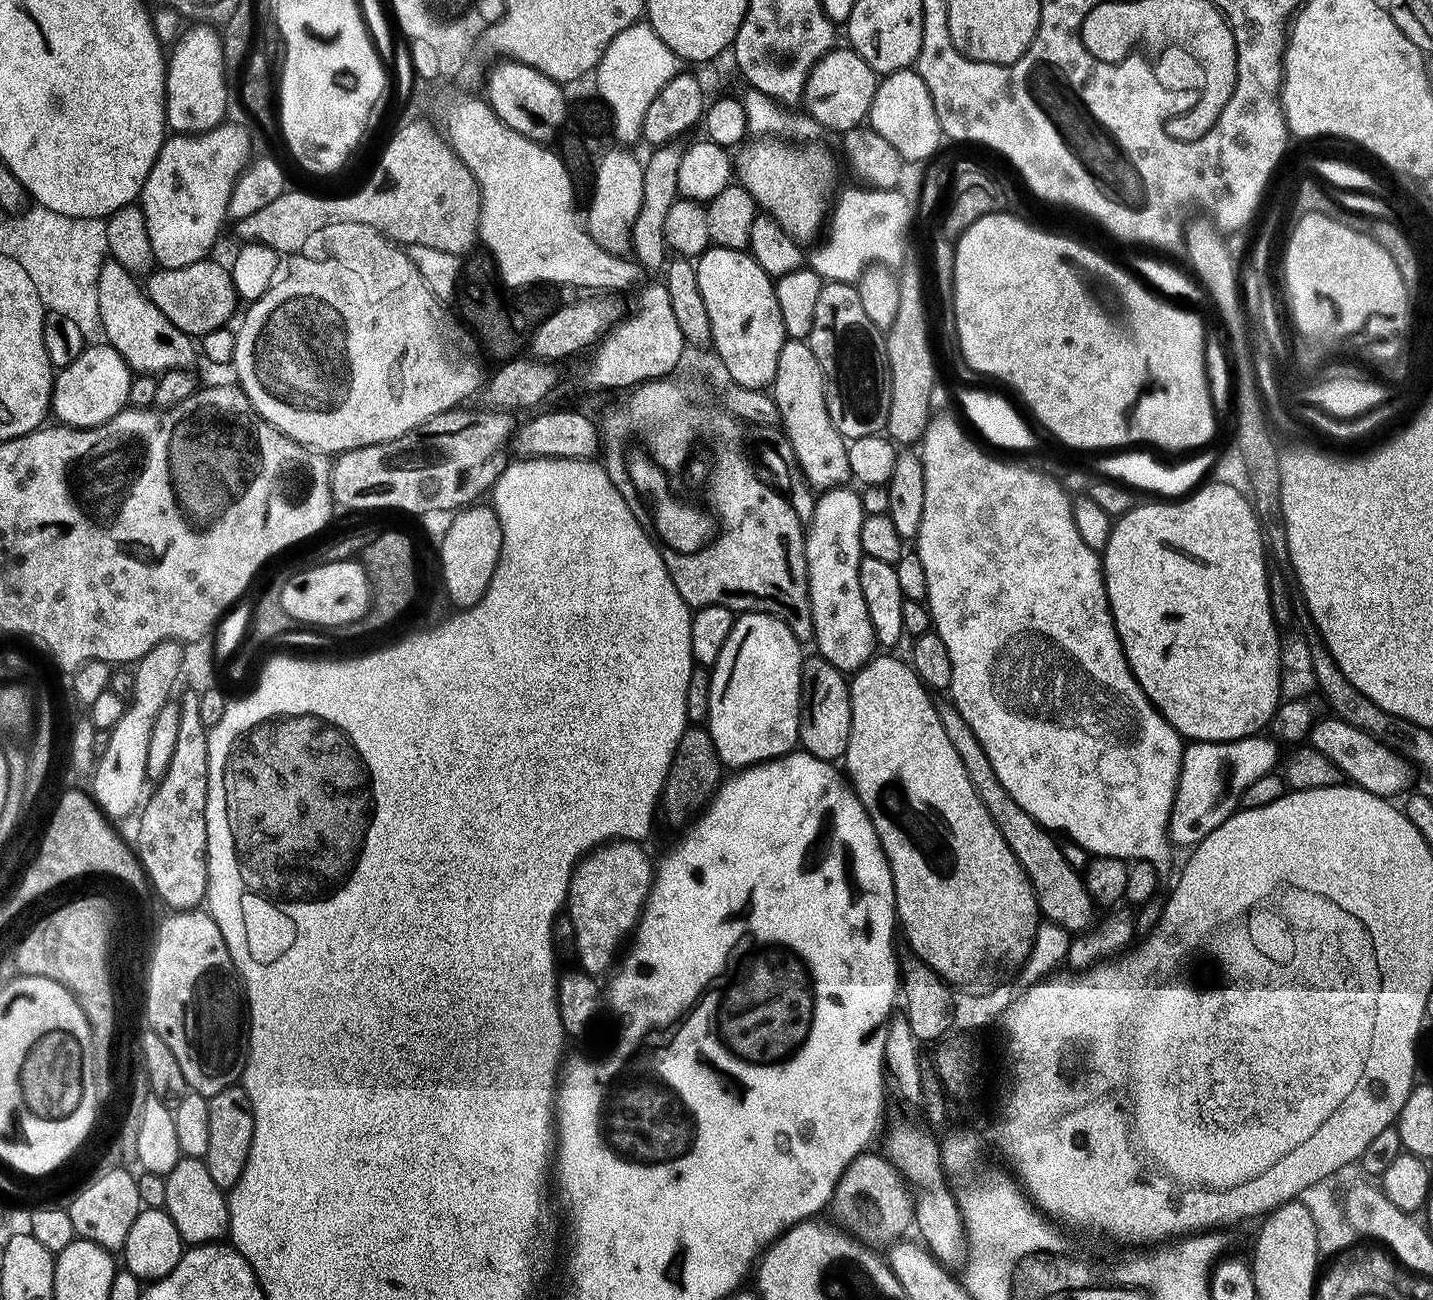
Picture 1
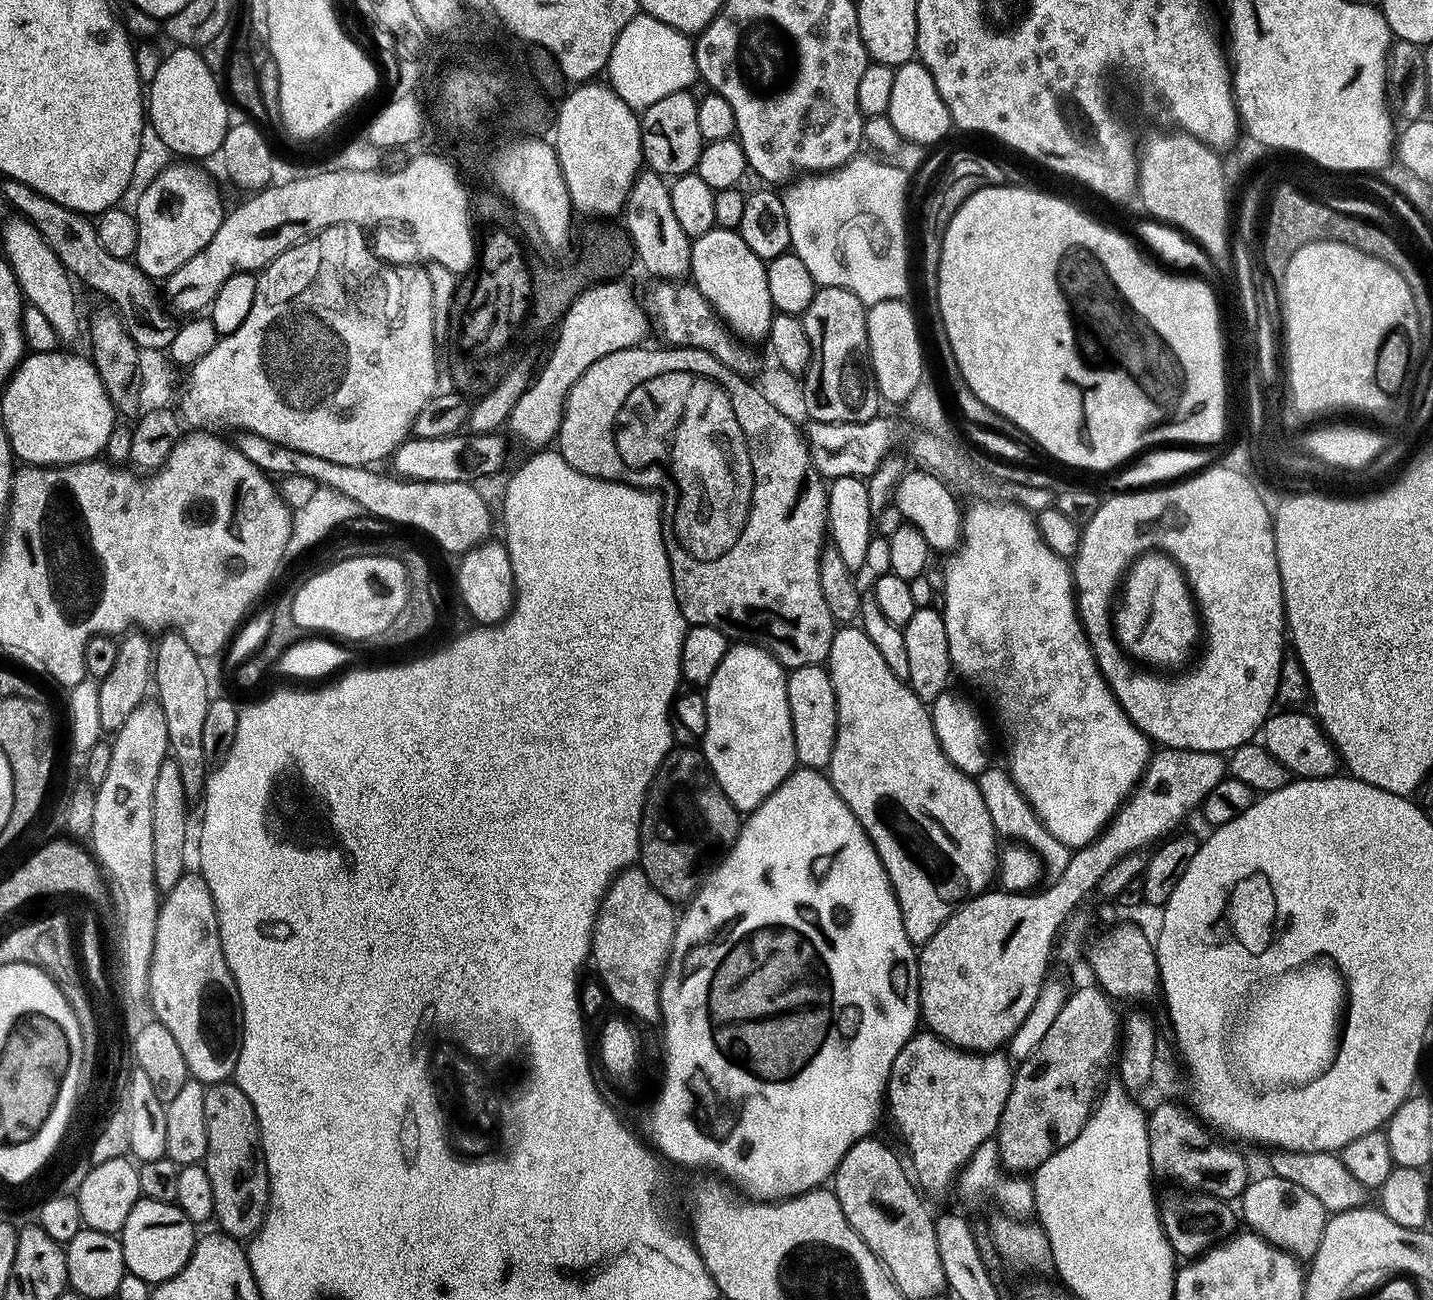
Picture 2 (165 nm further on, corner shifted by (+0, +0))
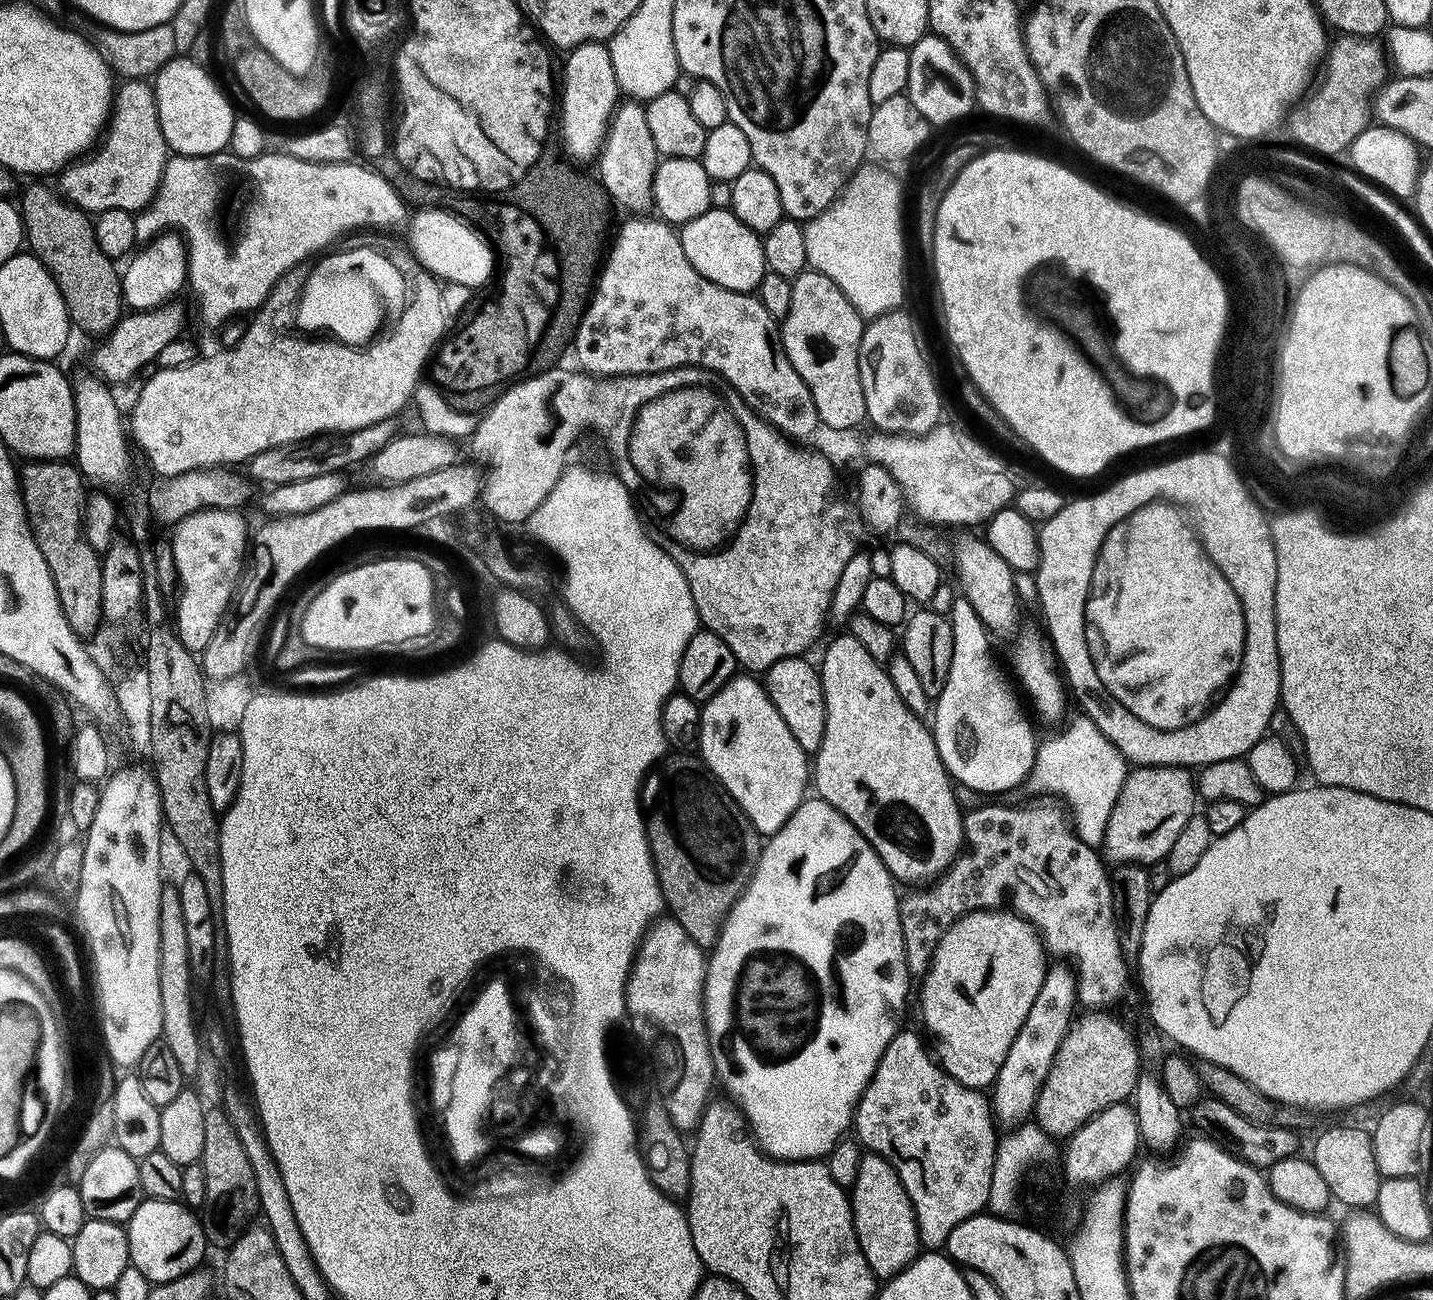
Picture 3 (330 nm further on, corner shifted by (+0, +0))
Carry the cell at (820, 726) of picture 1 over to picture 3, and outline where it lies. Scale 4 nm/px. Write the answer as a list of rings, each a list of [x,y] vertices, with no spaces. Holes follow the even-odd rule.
[[[803,655],[787,657],[785,660],[774,662],[763,673],[762,679],[768,687],[768,696],[772,699],[771,707],[777,716],[783,720],[790,734],[800,744],[806,754],[814,754],[820,748],[824,737],[824,719],[826,706],[824,705],[824,687],[820,681],[817,665],[806,660]]]

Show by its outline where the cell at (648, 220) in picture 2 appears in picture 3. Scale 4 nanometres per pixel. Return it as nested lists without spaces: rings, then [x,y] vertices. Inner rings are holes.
[[[631,98],[625,99],[612,115],[608,124],[608,136],[604,139],[604,147],[600,149],[598,179],[608,195],[617,205],[620,204],[628,214],[644,214],[647,208],[653,207],[652,187],[658,153],[654,146],[654,138],[650,135],[650,125],[646,122],[645,105]]]

